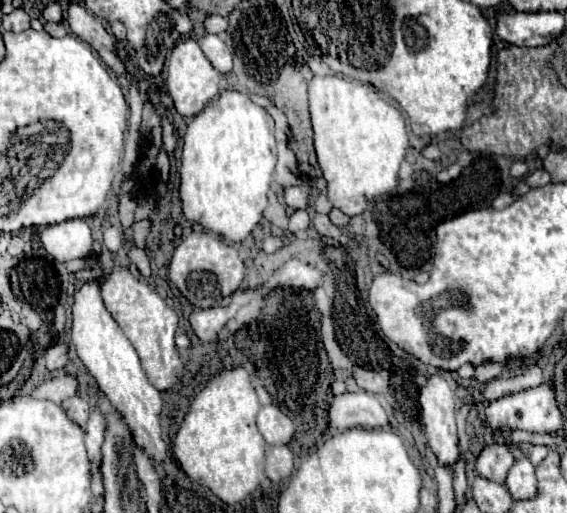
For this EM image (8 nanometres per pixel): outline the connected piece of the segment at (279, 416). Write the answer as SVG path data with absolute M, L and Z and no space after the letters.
M266 405L260 409L258 429L268 445L288 445L296 431L292 419L276 405Z

